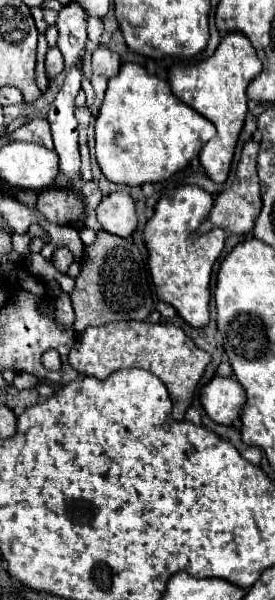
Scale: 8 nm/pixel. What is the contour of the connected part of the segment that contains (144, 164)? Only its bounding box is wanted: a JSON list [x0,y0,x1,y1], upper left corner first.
[96,63,216,187]

